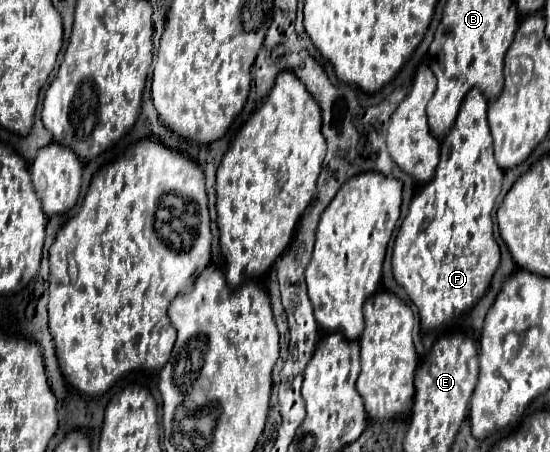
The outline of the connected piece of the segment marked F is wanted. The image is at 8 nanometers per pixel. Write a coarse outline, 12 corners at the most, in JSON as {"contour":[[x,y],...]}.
{"contour":[[470,90],[392,250],[432,330],[490,286],[502,188]]}

